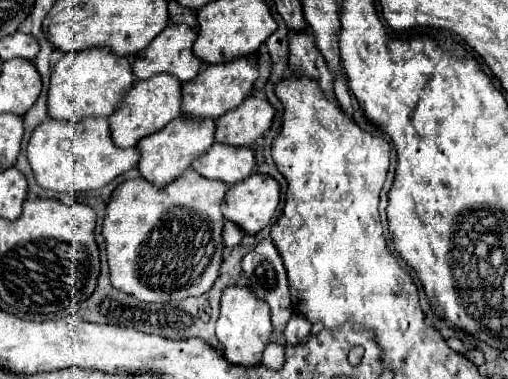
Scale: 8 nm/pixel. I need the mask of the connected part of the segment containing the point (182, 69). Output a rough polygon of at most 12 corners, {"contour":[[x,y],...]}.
{"contour":[[167,25],[133,57],[135,79],[169,73],[191,81],[197,31]]}

